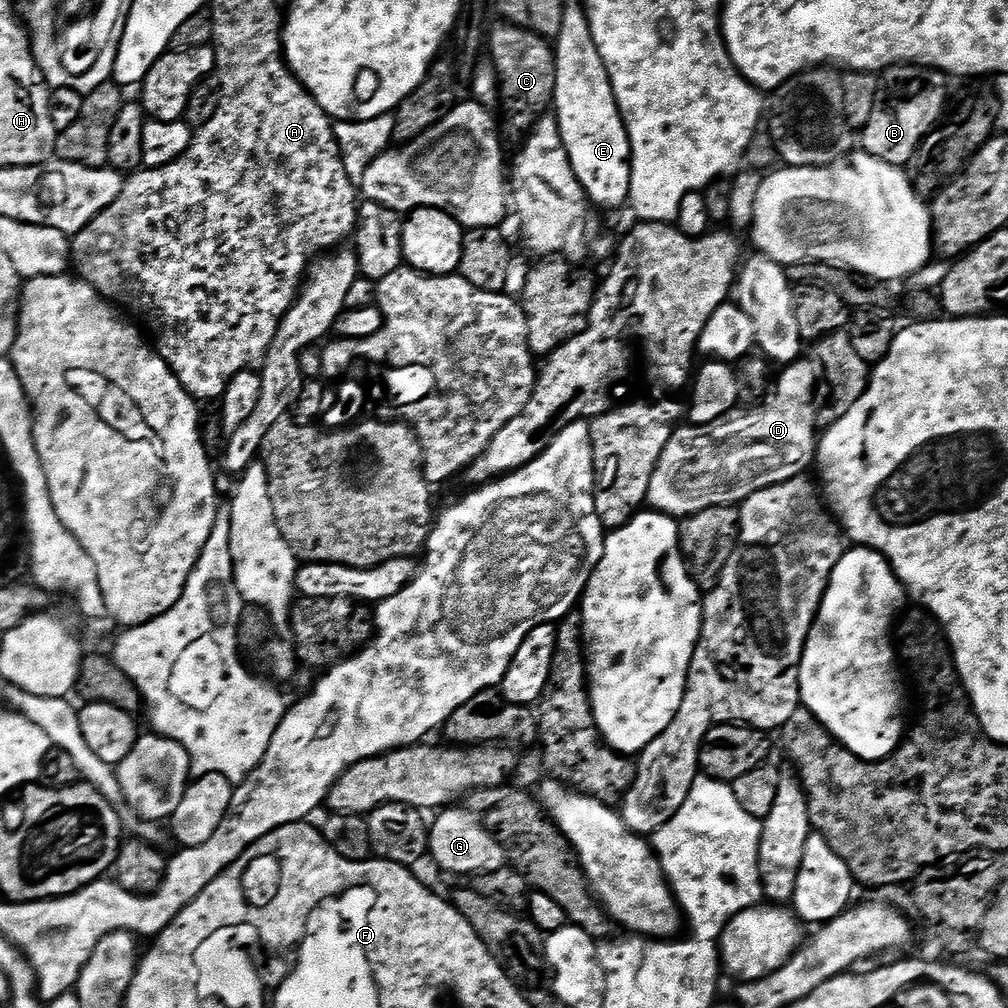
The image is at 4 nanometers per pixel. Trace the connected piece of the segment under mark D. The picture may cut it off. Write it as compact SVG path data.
M801 358L787 365L780 377L775 377L774 387L764 397L763 401L752 406L749 412L744 412L741 416L733 415L731 418L725 418L715 424L701 424L699 426L680 426L675 429L666 442L666 450L662 450L662 458L658 458L658 466L654 470L654 478L650 478L650 490L648 491L647 507L653 512L661 512L673 518L683 518L693 516L702 510L710 510L714 506L739 506L744 503L750 494L758 490L766 490L775 484L781 484L787 480L793 480L795 476L807 473L807 468L813 467L816 458L816 445L818 443L818 431L816 432L816 383L819 385L822 380L822 373L812 358Z

